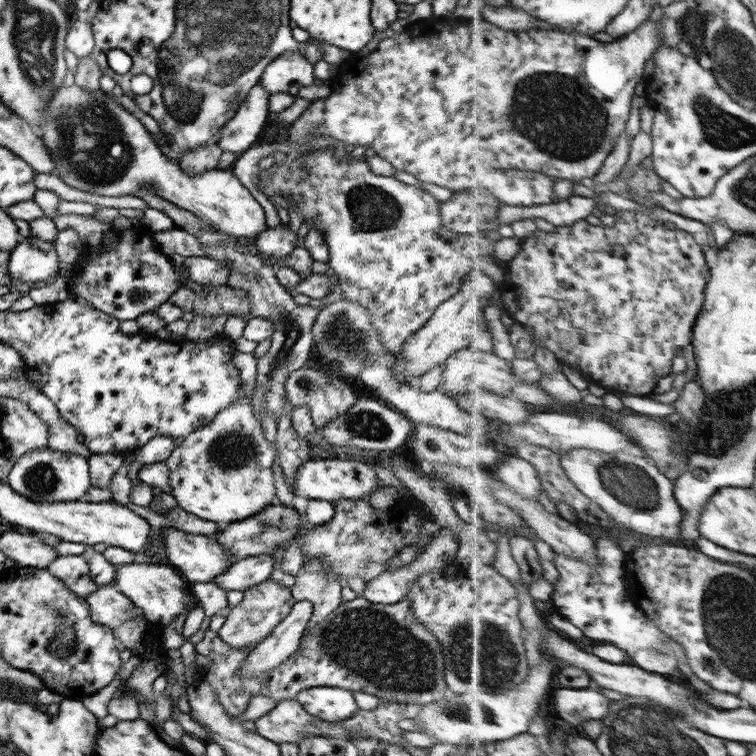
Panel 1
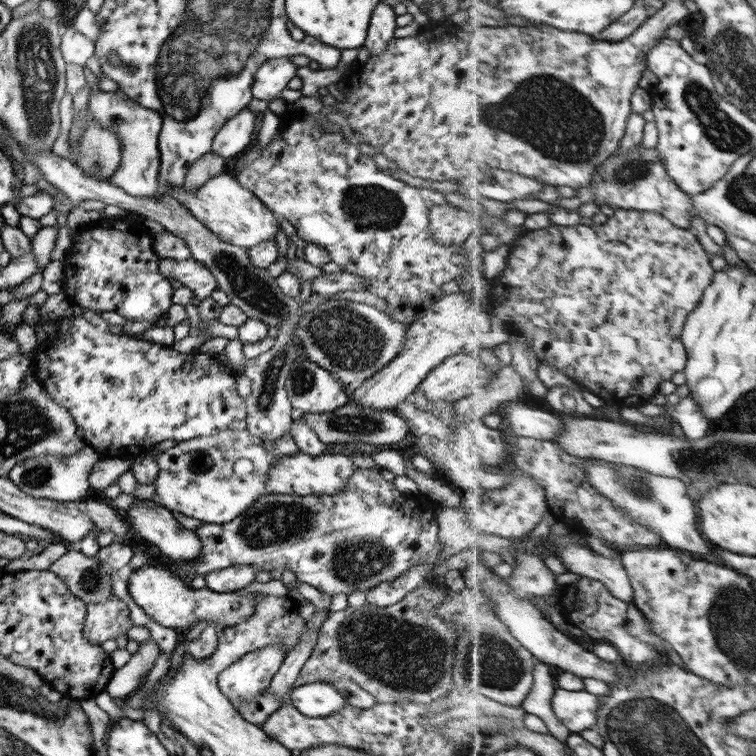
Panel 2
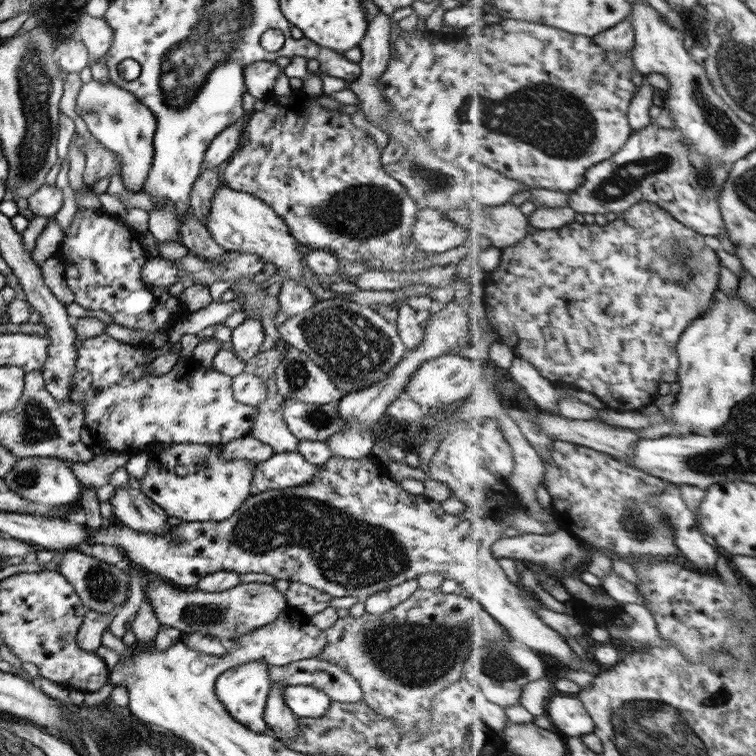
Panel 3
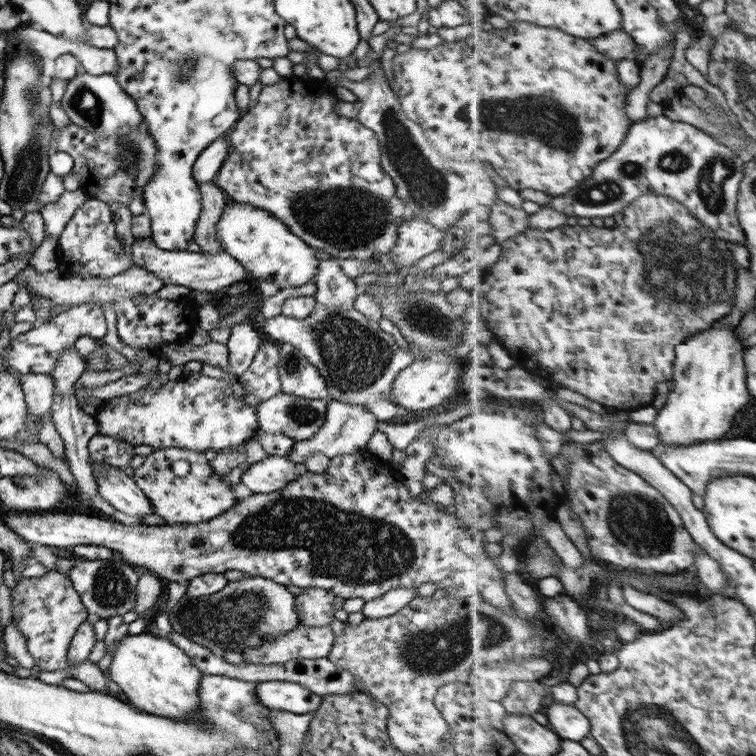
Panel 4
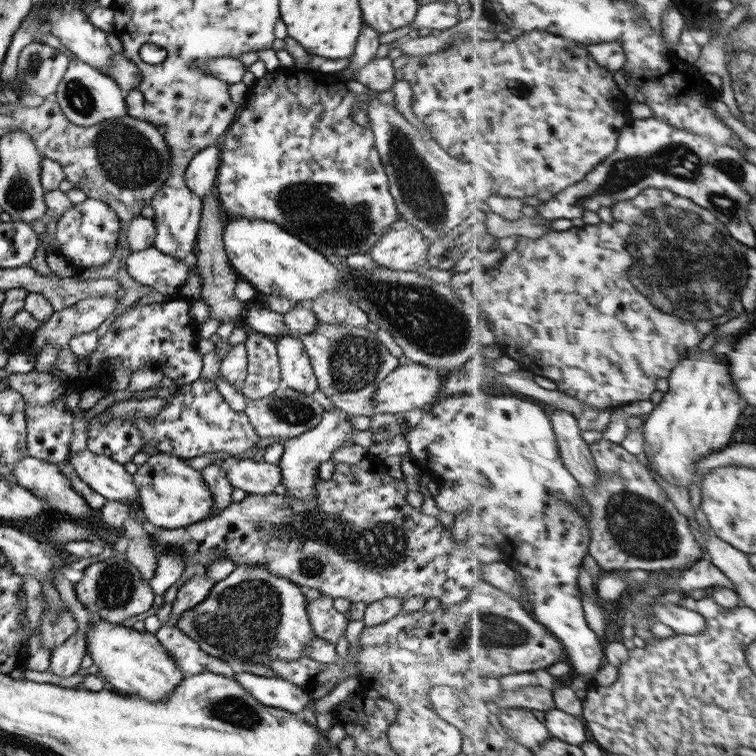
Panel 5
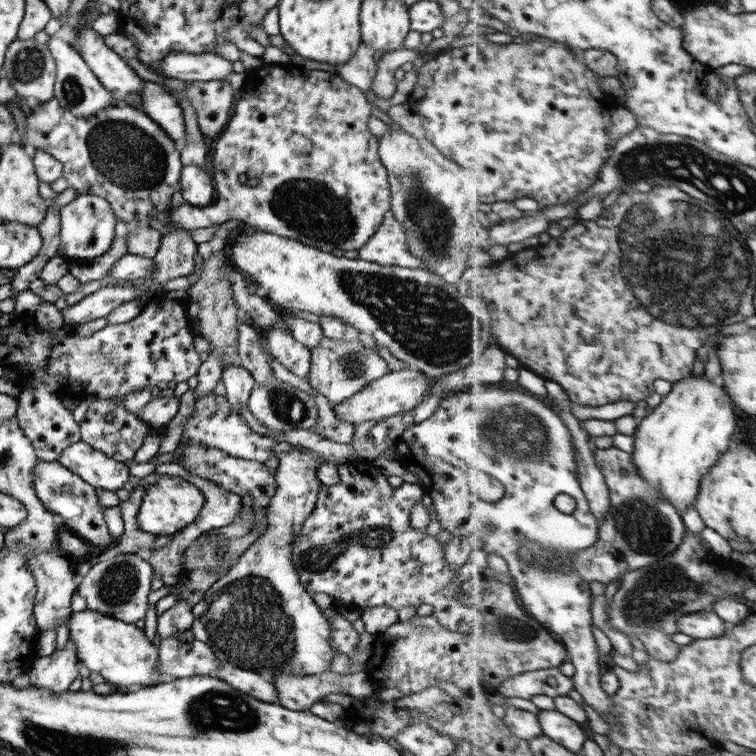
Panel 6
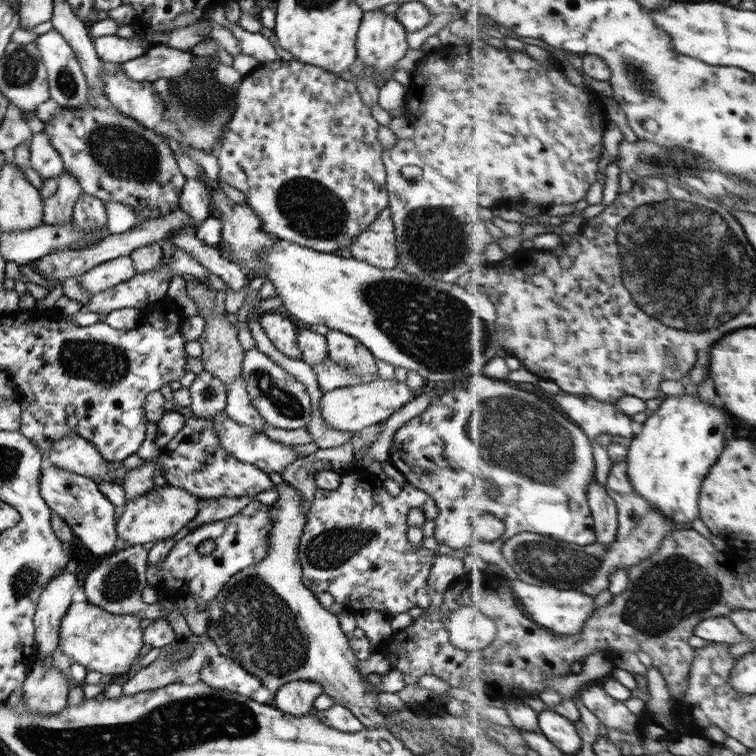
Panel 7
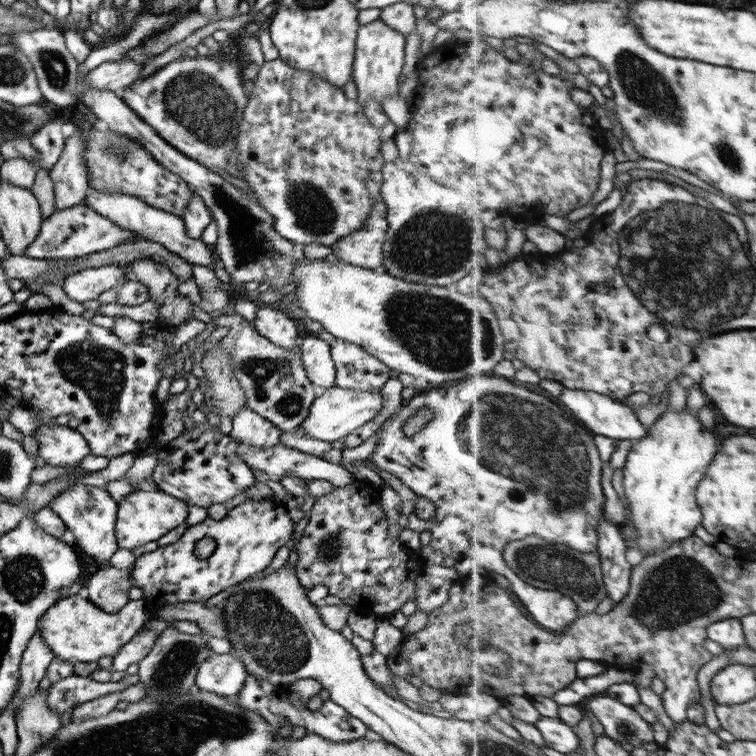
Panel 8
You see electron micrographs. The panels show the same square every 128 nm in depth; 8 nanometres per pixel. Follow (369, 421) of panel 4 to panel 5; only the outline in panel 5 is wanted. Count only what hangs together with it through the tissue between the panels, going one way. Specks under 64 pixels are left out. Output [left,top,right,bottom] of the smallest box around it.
[278,407,353,502]

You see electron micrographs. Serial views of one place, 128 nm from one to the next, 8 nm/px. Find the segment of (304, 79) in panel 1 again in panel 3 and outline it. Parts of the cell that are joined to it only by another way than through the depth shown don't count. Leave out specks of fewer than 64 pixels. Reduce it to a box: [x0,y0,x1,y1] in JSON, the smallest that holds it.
[243,61,282,100]

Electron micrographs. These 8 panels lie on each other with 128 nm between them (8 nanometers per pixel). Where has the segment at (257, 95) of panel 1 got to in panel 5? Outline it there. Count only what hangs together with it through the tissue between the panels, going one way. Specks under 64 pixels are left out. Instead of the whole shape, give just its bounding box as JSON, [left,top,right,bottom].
[183,144,219,198]

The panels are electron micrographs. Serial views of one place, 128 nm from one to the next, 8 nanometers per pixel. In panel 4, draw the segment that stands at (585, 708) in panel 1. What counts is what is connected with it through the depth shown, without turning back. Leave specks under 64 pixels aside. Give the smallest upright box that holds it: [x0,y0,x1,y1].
[544,702,592,743]

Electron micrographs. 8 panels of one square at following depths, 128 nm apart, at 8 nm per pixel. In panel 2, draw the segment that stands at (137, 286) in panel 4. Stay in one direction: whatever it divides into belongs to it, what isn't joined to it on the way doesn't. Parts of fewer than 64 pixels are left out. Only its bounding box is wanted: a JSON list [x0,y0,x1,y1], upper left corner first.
[158,258,218,302]

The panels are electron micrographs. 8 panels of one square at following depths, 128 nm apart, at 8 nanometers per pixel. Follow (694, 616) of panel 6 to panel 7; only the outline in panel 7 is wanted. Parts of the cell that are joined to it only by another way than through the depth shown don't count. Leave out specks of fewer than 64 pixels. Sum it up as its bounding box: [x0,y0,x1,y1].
[695,616,747,643]

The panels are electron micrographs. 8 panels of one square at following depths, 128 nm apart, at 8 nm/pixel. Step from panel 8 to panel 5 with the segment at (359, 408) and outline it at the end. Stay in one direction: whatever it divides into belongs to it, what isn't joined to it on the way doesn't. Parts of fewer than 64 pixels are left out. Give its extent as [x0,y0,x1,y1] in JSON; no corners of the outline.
[373,363,446,413]

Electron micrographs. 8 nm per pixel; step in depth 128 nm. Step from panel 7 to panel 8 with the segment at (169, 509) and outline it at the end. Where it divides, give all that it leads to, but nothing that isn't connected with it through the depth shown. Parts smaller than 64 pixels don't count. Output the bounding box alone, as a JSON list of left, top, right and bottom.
[114,488,187,550]

